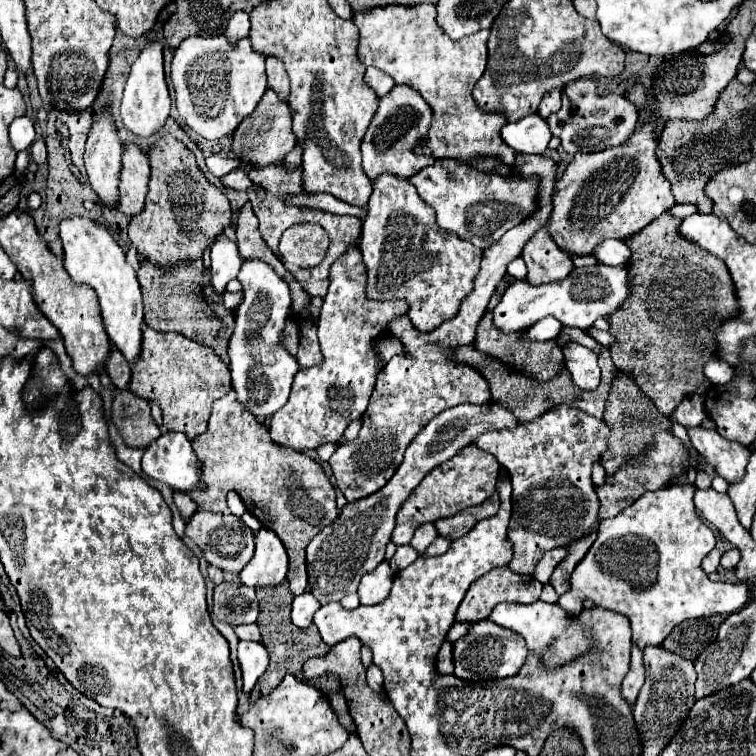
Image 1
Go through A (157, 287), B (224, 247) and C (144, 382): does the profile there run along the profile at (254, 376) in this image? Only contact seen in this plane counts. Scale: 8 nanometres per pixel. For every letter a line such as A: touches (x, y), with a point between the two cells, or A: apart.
A: touches (233, 329)
B: touches (239, 269)
C: touches (230, 378)

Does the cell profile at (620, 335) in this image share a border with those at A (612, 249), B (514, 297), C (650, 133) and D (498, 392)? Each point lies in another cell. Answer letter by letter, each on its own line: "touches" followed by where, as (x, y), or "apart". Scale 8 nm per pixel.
A: touches (629, 250)
B: touches (628, 293)
C: touches (647, 225)
D: touches (612, 360)

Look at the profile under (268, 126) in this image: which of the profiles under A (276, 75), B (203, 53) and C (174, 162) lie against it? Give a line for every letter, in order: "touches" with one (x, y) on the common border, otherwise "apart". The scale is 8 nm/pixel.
A: touches (277, 93)
B: touches (252, 112)
C: apart

